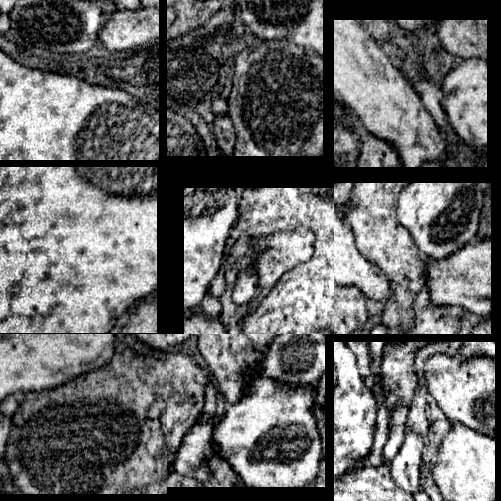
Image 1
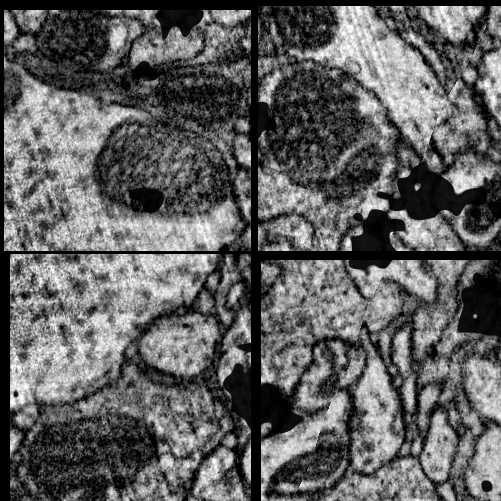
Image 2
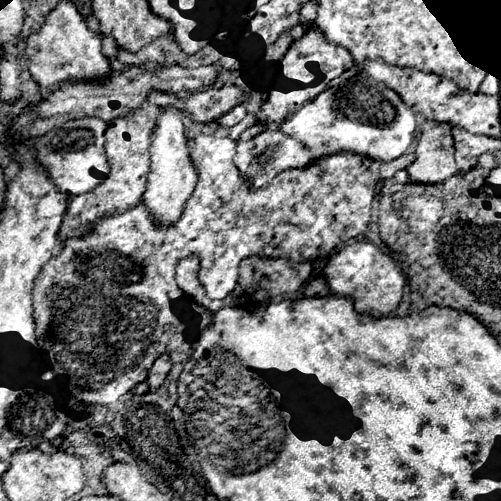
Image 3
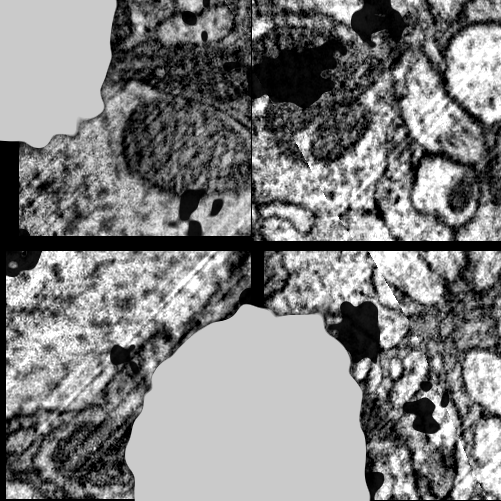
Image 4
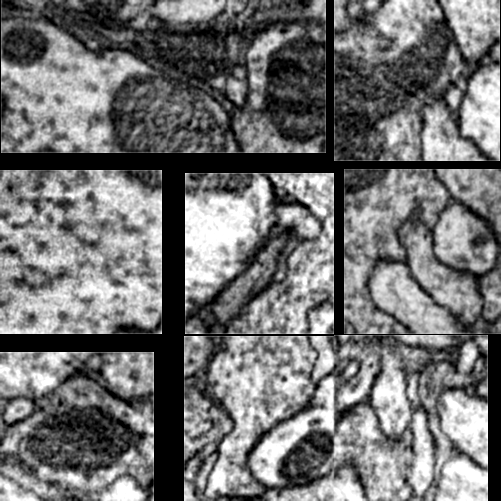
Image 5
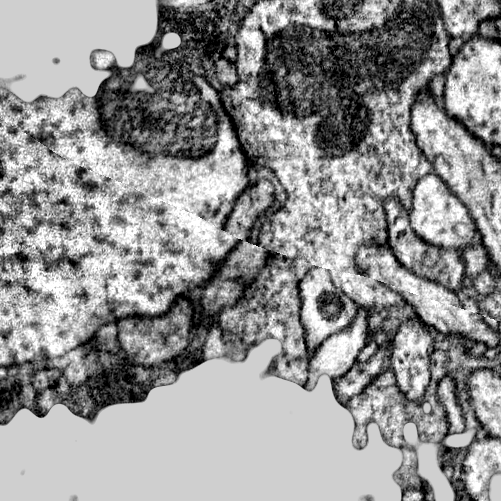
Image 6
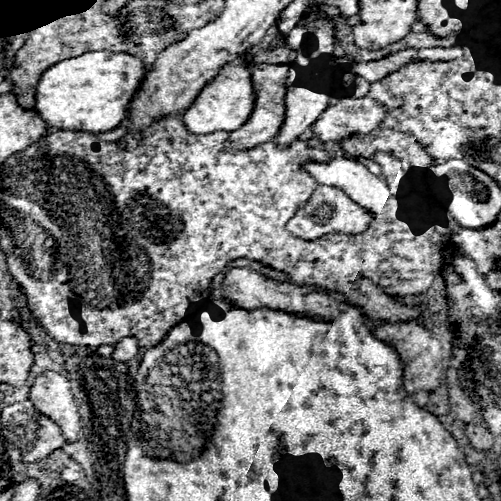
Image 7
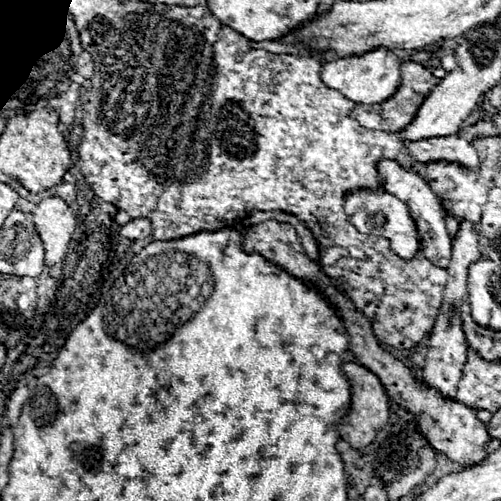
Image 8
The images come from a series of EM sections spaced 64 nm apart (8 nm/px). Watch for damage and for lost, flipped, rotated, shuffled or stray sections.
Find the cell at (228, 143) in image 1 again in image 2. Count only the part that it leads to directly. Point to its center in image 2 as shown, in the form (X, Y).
(244, 149)

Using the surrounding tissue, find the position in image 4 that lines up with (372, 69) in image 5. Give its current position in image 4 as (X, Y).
(353, 42)

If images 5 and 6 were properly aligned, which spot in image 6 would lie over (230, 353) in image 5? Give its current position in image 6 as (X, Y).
(220, 331)

